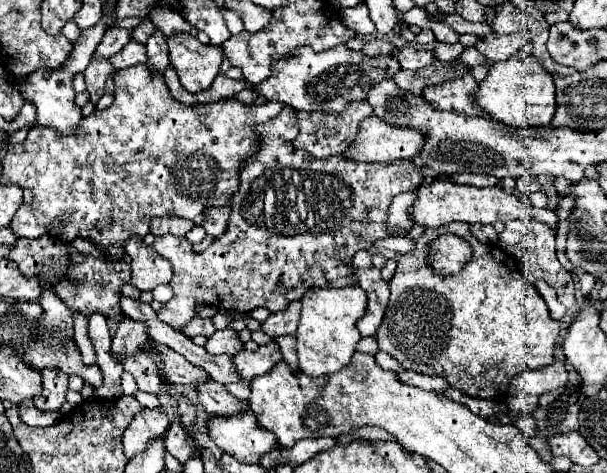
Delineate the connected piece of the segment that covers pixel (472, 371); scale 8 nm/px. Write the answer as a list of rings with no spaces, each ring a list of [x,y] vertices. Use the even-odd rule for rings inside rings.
[[[448,224],[448,226],[436,228],[436,230],[426,230],[422,238],[414,240],[414,250],[412,250],[412,252],[406,252],[406,254],[400,254],[398,260],[396,260],[396,264],[398,264],[396,274],[394,274],[394,278],[390,280],[390,292],[392,292],[392,296],[390,296],[390,302],[388,302],[388,308],[386,308],[386,316],[384,316],[384,320],[382,320],[382,326],[380,326],[378,332],[376,332],[376,340],[378,340],[380,350],[384,350],[384,352],[388,352],[390,356],[394,356],[406,370],[414,370],[414,372],[428,374],[428,376],[442,376],[442,378],[448,380],[448,384],[450,384],[452,388],[456,388],[456,390],[460,390],[460,392],[464,392],[464,394],[468,394],[468,396],[472,396],[472,398],[490,398],[490,400],[492,400],[492,398],[496,398],[496,392],[504,392],[506,386],[508,386],[508,382],[510,382],[516,374],[520,374],[522,370],[542,368],[542,366],[548,366],[548,364],[552,362],[556,339],[559,337],[561,331],[561,323],[550,318],[548,308],[546,308],[546,302],[544,302],[542,296],[536,292],[536,288],[522,276],[516,267],[508,265],[516,264],[514,258],[508,256],[506,252],[502,252],[502,248],[498,248],[496,244],[488,246],[488,244],[478,242],[478,240],[472,236],[472,232],[470,232],[470,224]],[[442,234],[456,234],[456,236],[460,236],[460,238],[464,238],[464,240],[468,240],[468,242],[472,244],[472,250],[474,250],[474,252],[472,252],[472,258],[470,258],[470,262],[464,266],[464,270],[458,272],[456,276],[436,276],[436,274],[432,274],[432,272],[420,272],[420,270],[426,268],[426,264],[424,264],[424,248],[426,248],[426,244],[428,244],[432,238],[442,236]]]

